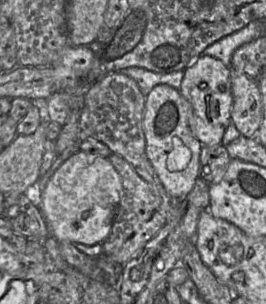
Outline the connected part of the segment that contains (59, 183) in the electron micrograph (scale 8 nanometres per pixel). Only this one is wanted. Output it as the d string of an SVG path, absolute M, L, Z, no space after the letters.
M78 151L54 173L41 194L39 209L59 242L91 246L109 237L121 196L121 177L108 158Z

